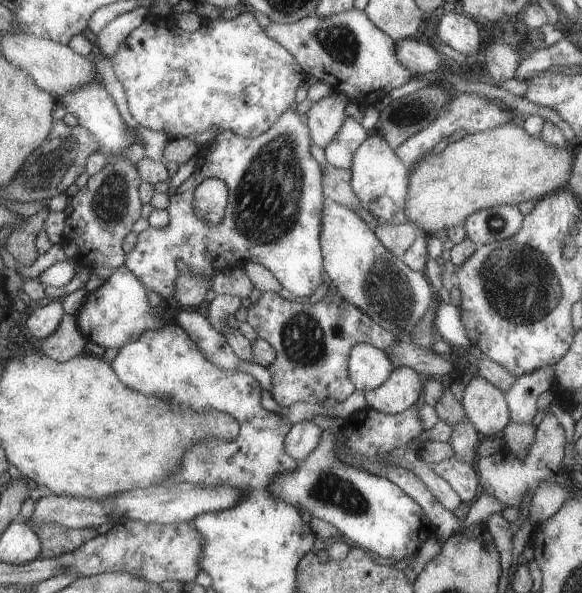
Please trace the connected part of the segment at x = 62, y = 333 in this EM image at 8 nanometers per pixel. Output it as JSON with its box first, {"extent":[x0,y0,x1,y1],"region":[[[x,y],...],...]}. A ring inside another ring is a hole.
{"extent":[40,313,86,362],"region":[[[65,313],[58,328],[43,340],[40,352],[58,362],[81,355],[86,346],[86,337],[78,328],[78,321],[77,315]]]}

